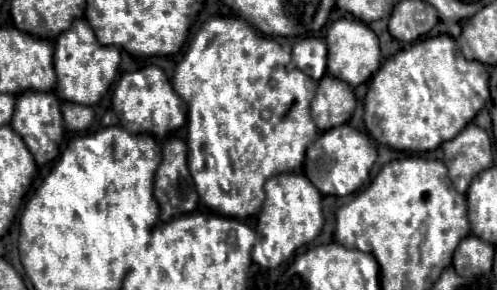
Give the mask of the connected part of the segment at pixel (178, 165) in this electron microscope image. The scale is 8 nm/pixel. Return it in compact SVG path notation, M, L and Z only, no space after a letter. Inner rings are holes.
M171 137L163 145L163 161L159 163L155 173L155 199L161 209L161 215L159 215L161 221L167 221L167 219L173 219L175 215L191 213L197 209L199 195L195 191L195 183L187 169L187 145L183 139Z

